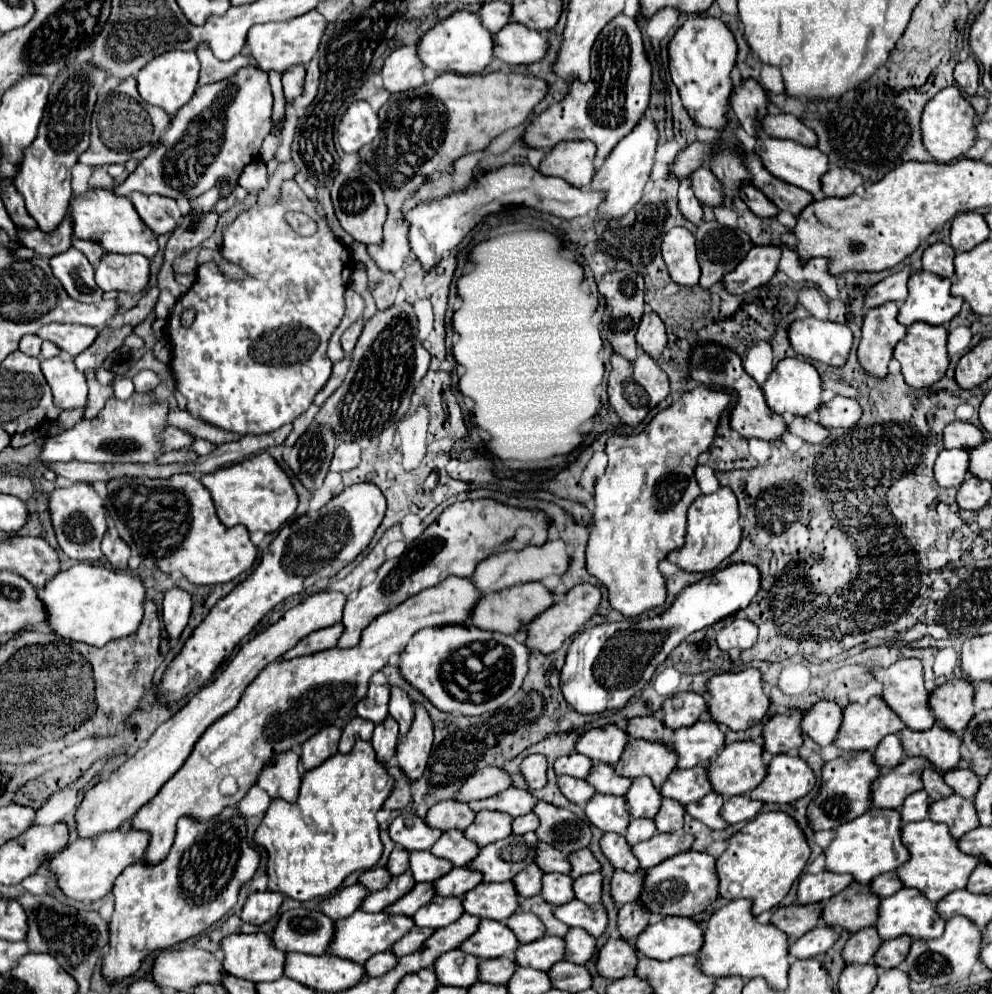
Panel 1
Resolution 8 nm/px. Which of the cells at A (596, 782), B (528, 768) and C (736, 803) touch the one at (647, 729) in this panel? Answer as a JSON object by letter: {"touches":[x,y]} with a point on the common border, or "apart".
{"A":"apart","B":"apart","C":"apart"}

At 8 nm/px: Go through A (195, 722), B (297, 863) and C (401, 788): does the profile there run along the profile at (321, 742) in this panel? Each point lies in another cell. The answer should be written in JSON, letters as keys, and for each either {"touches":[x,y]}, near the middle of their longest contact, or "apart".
{"A":"apart","B":{"touches":[320,763]},"C":"apart"}

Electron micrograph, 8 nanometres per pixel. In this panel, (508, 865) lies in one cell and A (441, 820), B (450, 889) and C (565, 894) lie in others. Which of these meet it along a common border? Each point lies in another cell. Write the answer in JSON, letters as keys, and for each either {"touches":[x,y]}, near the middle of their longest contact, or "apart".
{"A":"apart","B":{"touches":[475,871]},"C":"apart"}

